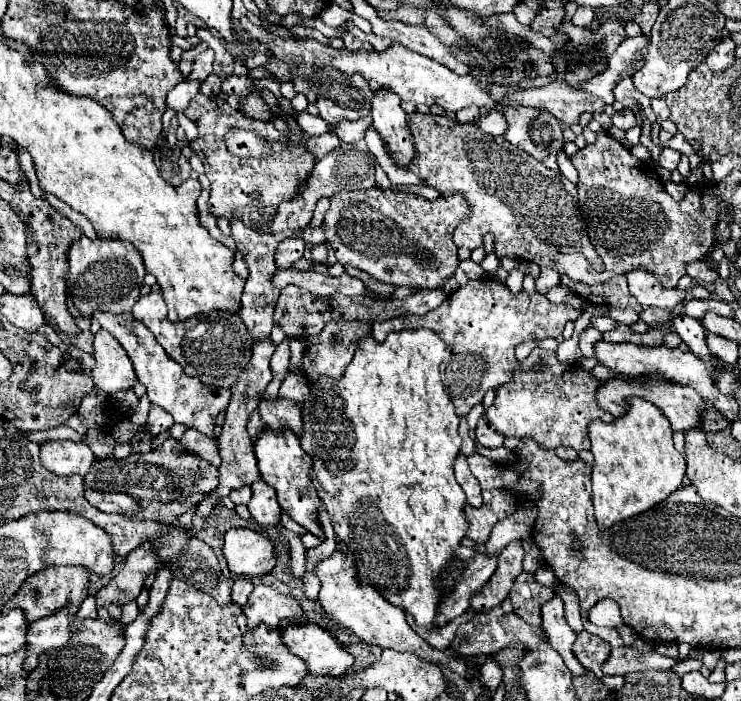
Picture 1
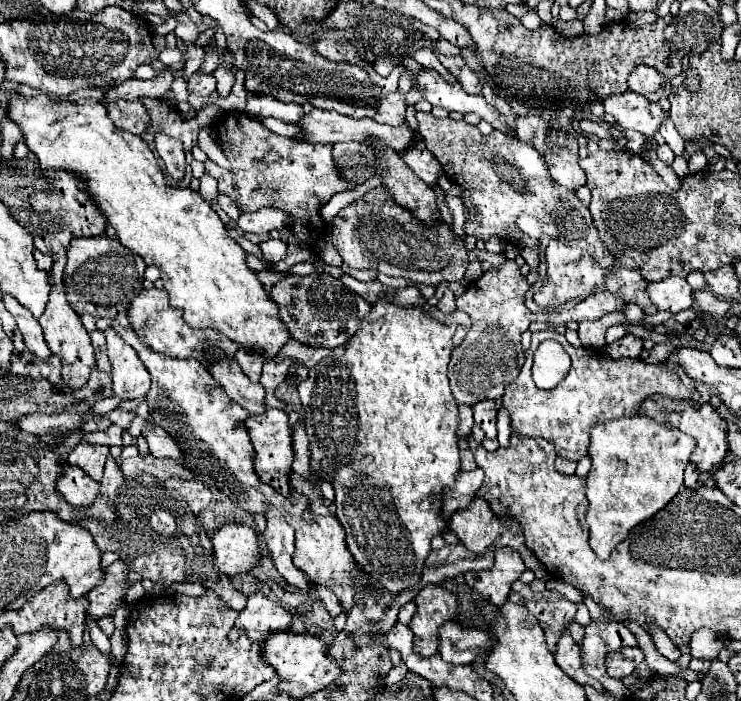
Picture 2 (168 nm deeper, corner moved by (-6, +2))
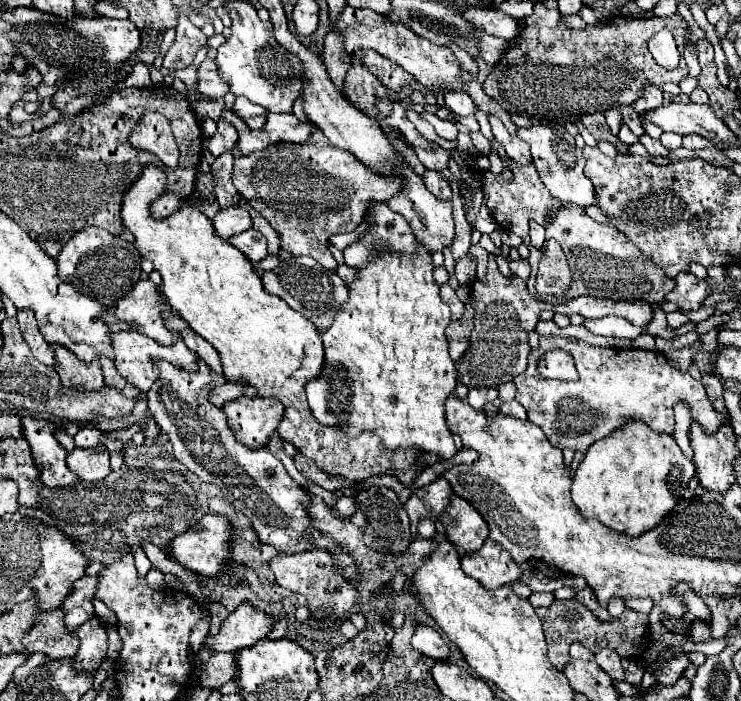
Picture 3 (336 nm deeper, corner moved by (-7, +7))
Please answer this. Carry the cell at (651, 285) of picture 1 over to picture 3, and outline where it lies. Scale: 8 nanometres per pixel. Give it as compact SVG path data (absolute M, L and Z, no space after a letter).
M691 272L675 276L675 290L665 294L667 302L675 302L681 310L697 310L703 300L711 294L711 288L705 280L697 280Z

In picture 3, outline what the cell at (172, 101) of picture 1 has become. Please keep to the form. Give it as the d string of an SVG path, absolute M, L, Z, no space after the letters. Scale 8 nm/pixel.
M205 60L197 68L197 86L199 86L199 92L209 98L223 98L229 92L229 86L217 74L215 60Z

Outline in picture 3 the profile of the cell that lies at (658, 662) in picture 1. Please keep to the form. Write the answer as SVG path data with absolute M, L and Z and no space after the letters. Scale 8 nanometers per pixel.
M601 650L595 654L595 662L613 678L613 680L623 680L625 678L625 670L621 666L621 656L615 654L615 650Z

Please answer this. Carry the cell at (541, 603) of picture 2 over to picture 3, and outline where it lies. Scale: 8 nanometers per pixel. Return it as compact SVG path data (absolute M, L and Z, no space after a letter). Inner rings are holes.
M559 600L559 606L553 608L543 608L537 610L543 622L543 630L547 636L547 646L549 646L549 660L555 668L563 670L563 666L567 664L569 658L569 646L571 642L579 640L583 642L591 652L599 652L603 648L611 648L615 650L621 658L631 658L631 656L639 656L649 647L649 620L643 614L637 614L635 610L627 608L621 618L615 618L609 624L601 624L593 612L589 612L583 604L575 602L575 600ZM555 610L555 612L553 612Z

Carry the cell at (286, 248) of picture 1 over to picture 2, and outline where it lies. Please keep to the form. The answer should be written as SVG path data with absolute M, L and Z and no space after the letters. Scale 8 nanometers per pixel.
M268 239L268 241L262 241L260 245L260 251L262 251L262 257L266 261L280 261L286 257L286 243L278 241L278 239Z

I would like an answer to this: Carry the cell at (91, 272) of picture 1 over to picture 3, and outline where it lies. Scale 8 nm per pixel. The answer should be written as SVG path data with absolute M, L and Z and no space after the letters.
M87 228L75 234L61 250L57 258L57 274L65 282L73 284L81 294L95 298L103 304L105 312L111 312L119 298L127 296L141 276L141 254L131 242L109 234L101 228Z

